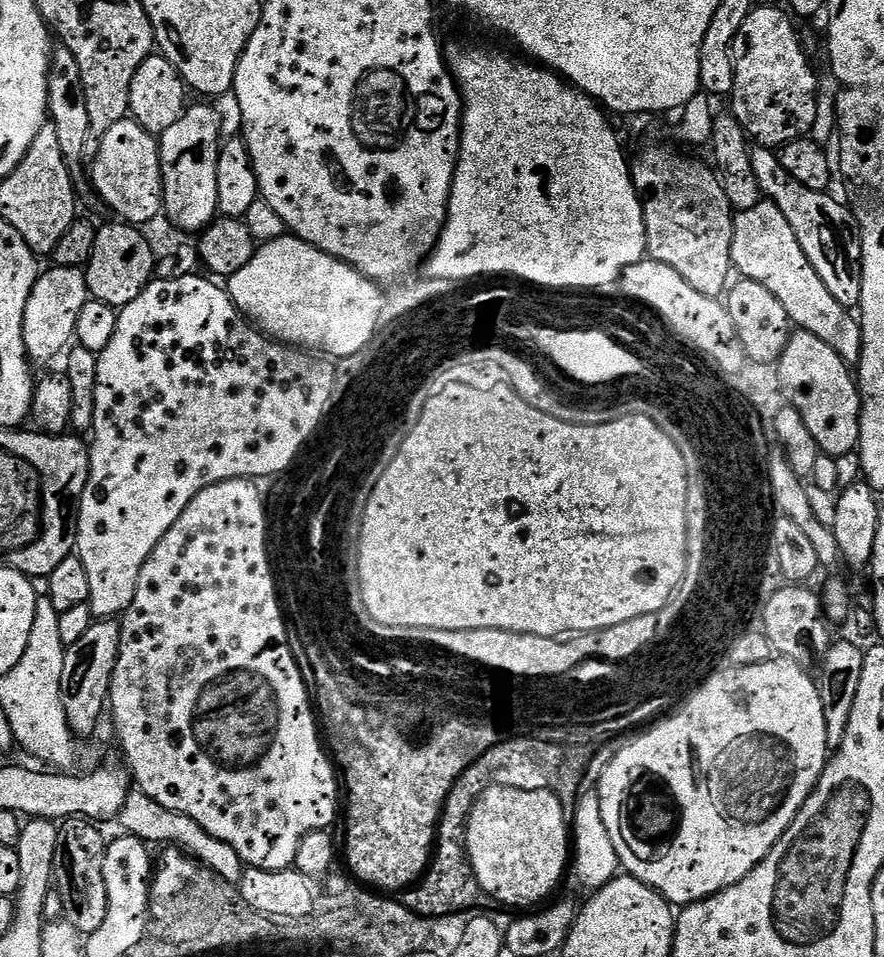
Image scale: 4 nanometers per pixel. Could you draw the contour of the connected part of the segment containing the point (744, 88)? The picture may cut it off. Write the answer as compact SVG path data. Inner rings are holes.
M780 6L753 7L732 43L736 73L730 97L731 115L757 145L773 150L791 140L807 137L814 126L816 112L817 73L812 72L812 64L791 19Z

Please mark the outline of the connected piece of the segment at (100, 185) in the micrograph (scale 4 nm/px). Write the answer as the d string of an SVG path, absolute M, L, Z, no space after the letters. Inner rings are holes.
M125 118L106 130L99 140L100 149L90 164L90 183L95 195L100 195L121 221L141 226L163 213L164 187L160 169L160 145L137 120Z

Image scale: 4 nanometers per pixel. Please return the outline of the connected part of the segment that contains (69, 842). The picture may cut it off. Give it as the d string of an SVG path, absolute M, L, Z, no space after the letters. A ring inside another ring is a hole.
M69 818L59 825L60 837L56 843L58 859L54 869L54 886L62 894L62 906L64 907L63 919L70 921L78 930L85 934L98 930L102 921L106 918L106 878L104 877L104 853L106 851L106 839L99 832L97 825L87 818Z

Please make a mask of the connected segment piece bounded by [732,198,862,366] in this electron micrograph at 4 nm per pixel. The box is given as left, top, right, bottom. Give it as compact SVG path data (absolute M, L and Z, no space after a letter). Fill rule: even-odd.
M761 198L757 204L735 213L732 221L732 266L741 270L745 280L766 286L766 290L782 302L789 321L799 331L822 338L822 342L826 342L826 346L830 346L830 350L834 350L845 364L859 365L862 354L859 319L849 308L839 304L830 290L826 290L826 282L818 278L806 254L802 254L802 246L798 246L798 238L794 238L794 230L790 222L786 222L786 214L782 214L771 200Z

